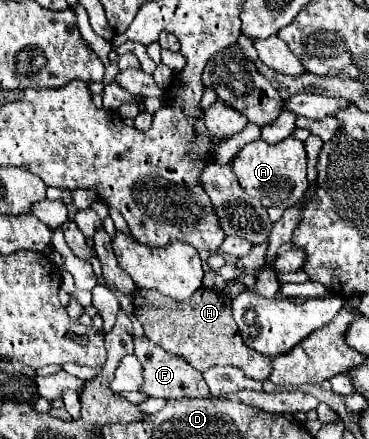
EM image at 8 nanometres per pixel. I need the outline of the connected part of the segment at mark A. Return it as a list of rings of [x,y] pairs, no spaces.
[[[294,135],[286,137],[276,145],[268,145],[262,139],[248,143],[244,149],[240,149],[236,159],[232,161],[232,171],[238,183],[242,185],[242,189],[248,195],[260,199],[264,207],[276,205],[280,209],[288,209],[296,201],[300,201],[308,189],[306,149],[304,149],[304,143],[298,141]]]

